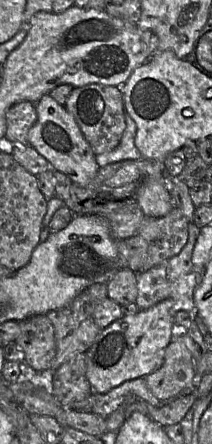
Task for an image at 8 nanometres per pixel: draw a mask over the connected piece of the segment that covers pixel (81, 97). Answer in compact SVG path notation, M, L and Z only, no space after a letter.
M101 84L74 87L64 107L72 115L96 155L110 152L119 145L126 127L121 87Z

